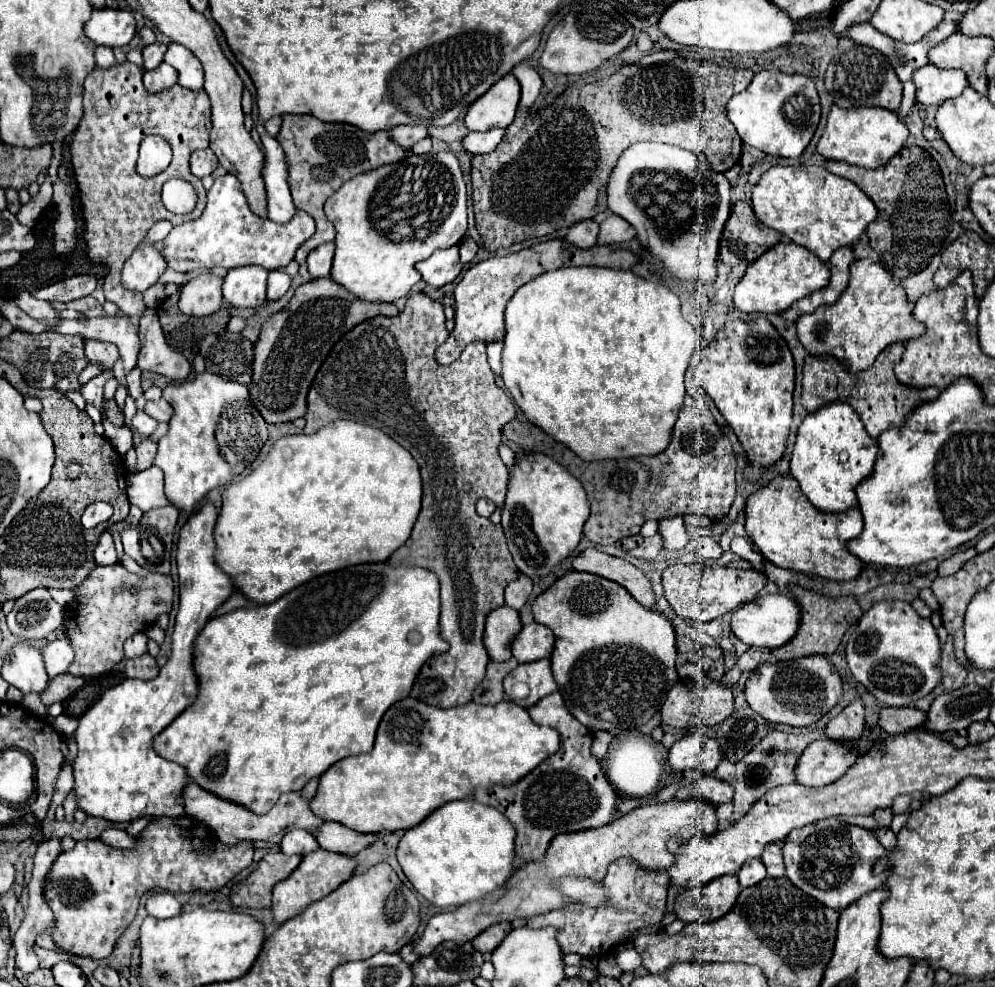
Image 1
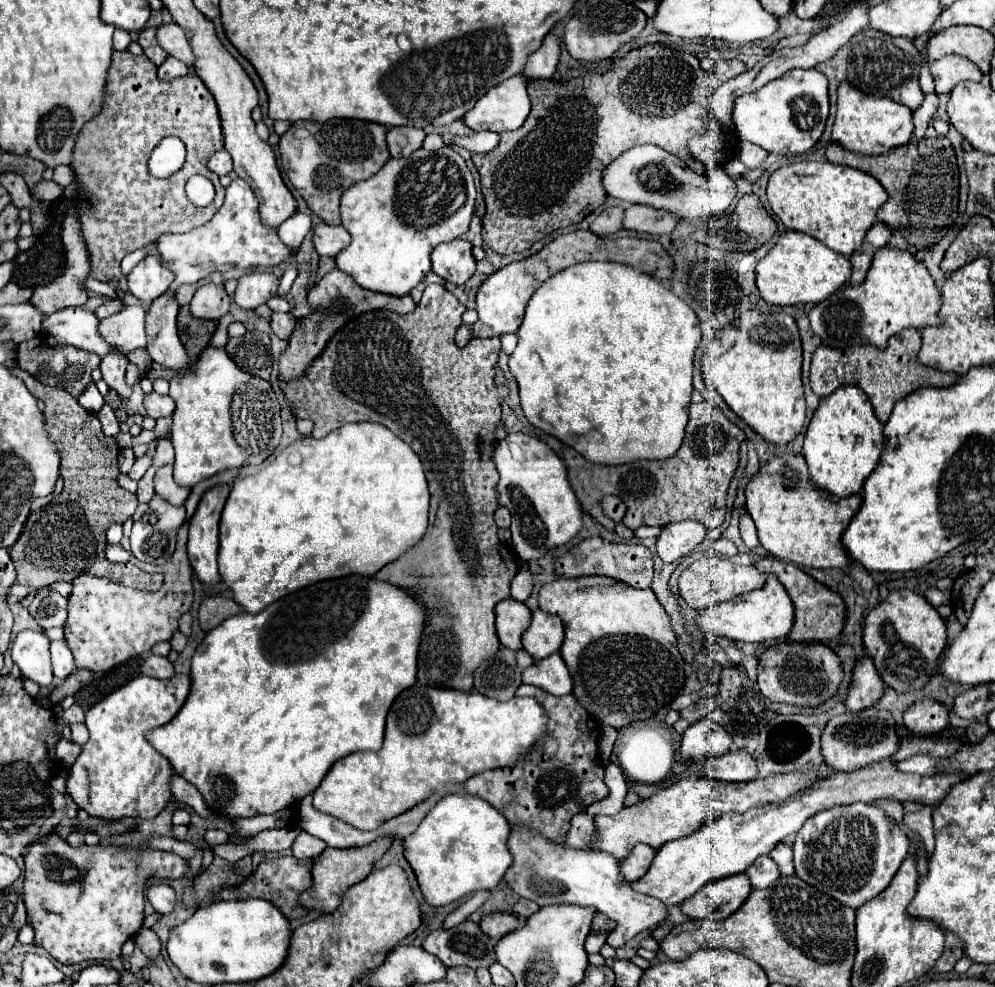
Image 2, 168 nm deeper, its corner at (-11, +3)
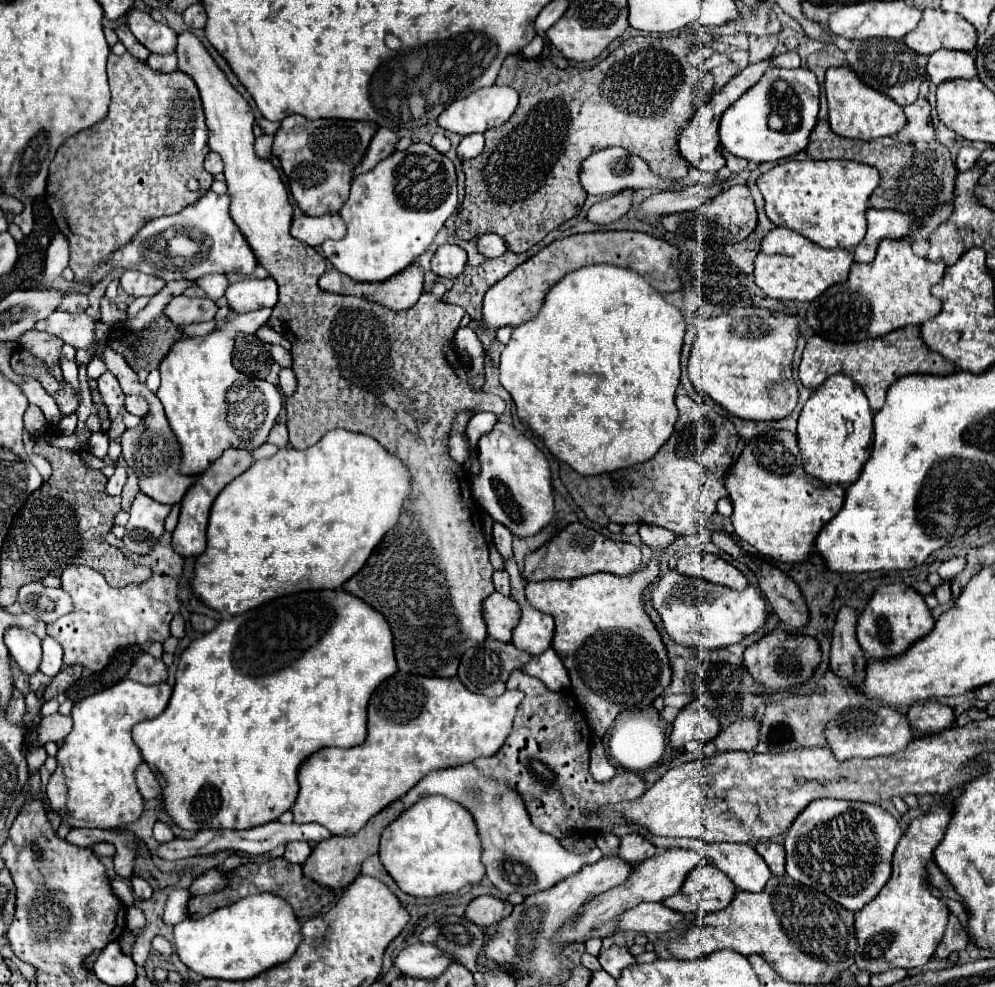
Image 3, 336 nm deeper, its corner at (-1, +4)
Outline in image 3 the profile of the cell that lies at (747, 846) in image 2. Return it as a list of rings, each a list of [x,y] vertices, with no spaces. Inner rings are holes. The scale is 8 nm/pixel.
[[[659,848],[655,856],[637,864],[633,868],[631,876],[623,884],[599,894],[589,904],[585,904],[577,924],[573,924],[573,926],[569,924],[561,930],[561,934],[559,934],[561,942],[587,942],[589,938],[611,936],[613,930],[615,930],[613,922],[617,920],[619,914],[623,914],[623,910],[633,908],[639,902],[663,902],[665,898],[677,894],[681,890],[687,874],[701,862],[707,862],[707,858],[703,858],[695,850],[689,850],[689,848]]]

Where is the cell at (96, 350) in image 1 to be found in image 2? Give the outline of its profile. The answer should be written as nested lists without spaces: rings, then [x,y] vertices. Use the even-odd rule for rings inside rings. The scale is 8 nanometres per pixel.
[[[111,353],[101,359],[101,373],[103,381],[117,391],[121,401],[127,401],[131,395],[131,387],[125,383],[125,367],[127,367],[127,357],[123,353]]]

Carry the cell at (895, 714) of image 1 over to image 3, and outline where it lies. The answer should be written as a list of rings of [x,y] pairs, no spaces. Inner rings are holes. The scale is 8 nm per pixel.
[[[929,700],[929,702],[911,704],[907,712],[907,720],[915,732],[935,734],[949,728],[951,722],[955,720],[955,714],[951,706],[941,704],[937,700]]]

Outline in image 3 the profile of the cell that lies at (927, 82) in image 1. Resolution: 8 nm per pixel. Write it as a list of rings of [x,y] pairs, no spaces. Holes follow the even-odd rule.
[[[937,50],[929,56],[927,76],[937,86],[955,78],[975,78],[977,70],[971,54],[959,50]]]

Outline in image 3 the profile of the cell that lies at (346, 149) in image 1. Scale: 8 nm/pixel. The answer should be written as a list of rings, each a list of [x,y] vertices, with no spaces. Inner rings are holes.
[[[289,116],[281,122],[281,128],[273,136],[271,152],[273,156],[279,158],[281,168],[289,178],[291,194],[303,214],[307,216],[335,214],[343,206],[343,202],[349,196],[353,170],[357,162],[363,160],[377,128],[379,126],[375,122],[353,122],[353,120],[341,120],[339,128],[339,120],[307,120],[301,116]],[[295,126],[303,126],[305,132],[295,132]],[[355,142],[357,142],[357,154],[355,154]]]

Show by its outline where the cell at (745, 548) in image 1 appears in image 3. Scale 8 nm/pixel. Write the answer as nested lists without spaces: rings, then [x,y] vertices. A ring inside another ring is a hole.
[[[669,570],[661,576],[651,592],[651,602],[661,614],[667,634],[679,644],[697,648],[725,648],[737,644],[763,628],[769,618],[769,606],[753,586],[741,592],[727,590],[701,578],[681,576],[677,570]]]

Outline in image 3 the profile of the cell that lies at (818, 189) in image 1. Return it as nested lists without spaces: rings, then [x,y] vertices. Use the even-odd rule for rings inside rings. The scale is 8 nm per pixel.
[[[789,160],[773,166],[757,178],[757,188],[765,198],[765,212],[775,226],[791,228],[823,248],[855,248],[867,230],[865,210],[869,196],[879,186],[879,172],[851,160]]]

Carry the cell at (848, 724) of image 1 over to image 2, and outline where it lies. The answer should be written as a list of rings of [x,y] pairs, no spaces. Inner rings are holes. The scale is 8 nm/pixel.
[[[861,655],[855,661],[853,669],[853,681],[847,689],[845,705],[849,711],[861,711],[865,707],[871,707],[877,699],[881,699],[885,693],[885,683],[879,677],[873,661],[869,655]]]

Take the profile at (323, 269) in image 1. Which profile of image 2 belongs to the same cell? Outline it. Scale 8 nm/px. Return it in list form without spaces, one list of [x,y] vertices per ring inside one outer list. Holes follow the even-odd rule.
[[[319,223],[317,227],[313,227],[313,243],[319,255],[335,257],[343,247],[347,247],[349,241],[351,237],[341,225],[331,227],[327,223]]]

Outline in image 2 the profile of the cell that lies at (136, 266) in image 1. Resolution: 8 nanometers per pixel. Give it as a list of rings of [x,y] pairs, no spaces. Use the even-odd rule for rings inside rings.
[[[147,255],[127,277],[129,291],[141,301],[153,301],[159,295],[163,295],[169,285],[173,283],[171,271],[165,271],[165,267],[159,263],[157,255]]]

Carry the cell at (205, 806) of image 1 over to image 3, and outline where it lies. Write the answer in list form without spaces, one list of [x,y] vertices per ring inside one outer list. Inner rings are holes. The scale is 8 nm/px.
[[[143,762],[139,768],[137,768],[137,786],[139,786],[139,792],[143,794],[145,800],[153,800],[153,798],[161,798],[161,786],[159,786],[159,780],[157,776],[153,774],[153,770]]]

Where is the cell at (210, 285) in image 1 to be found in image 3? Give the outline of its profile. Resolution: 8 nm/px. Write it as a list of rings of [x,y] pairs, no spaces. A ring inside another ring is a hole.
[[[175,296],[165,306],[165,316],[169,316],[177,326],[187,326],[193,322],[207,322],[213,320],[217,314],[217,304],[209,298],[189,298],[189,296]]]

